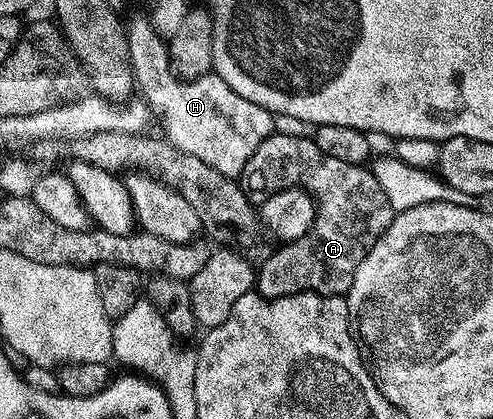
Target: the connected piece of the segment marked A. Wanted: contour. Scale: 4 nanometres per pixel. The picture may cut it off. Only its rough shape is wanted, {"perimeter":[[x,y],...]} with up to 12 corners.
{"perimeter":[[275,131],[239,184],[303,189],[302,237],[255,273],[263,297],[348,294],[395,210],[372,168]]}

